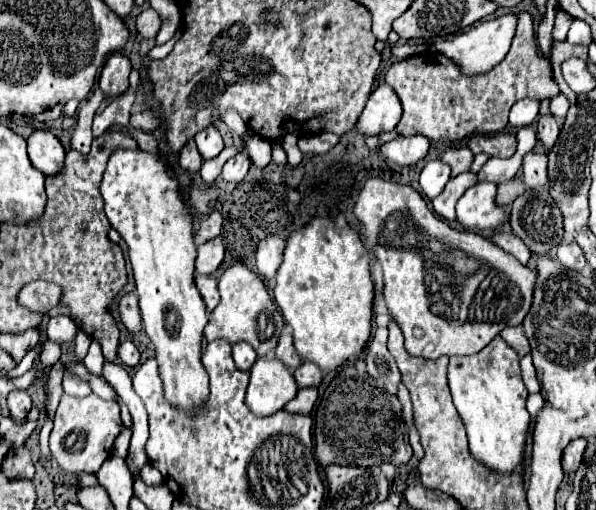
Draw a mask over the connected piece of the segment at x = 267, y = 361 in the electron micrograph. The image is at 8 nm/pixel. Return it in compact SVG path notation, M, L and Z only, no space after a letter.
M264 356L250 368L250 384L246 390L246 406L256 416L270 416L282 410L294 396L298 386L294 376L274 356Z

